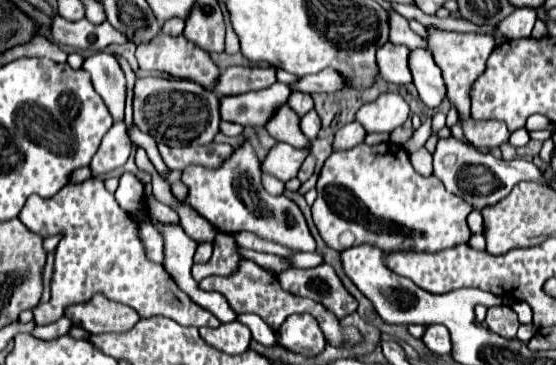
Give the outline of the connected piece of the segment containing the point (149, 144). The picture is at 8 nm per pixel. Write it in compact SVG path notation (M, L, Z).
M136 126L130 128L128 133L132 143L145 149L156 171L164 177L168 173L168 167L161 158L155 139L149 134L141 132Z

